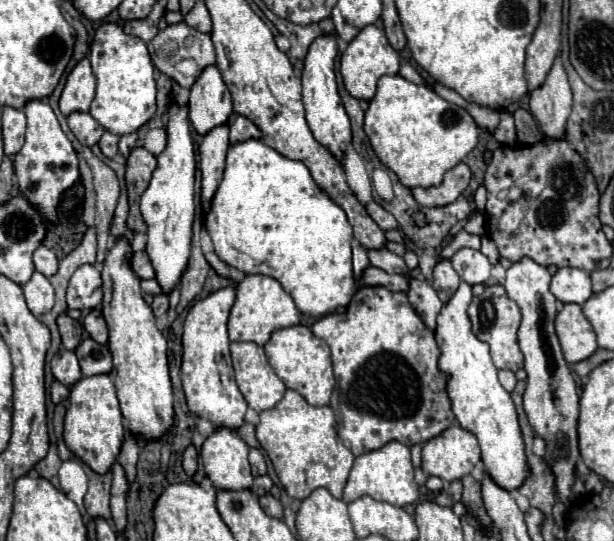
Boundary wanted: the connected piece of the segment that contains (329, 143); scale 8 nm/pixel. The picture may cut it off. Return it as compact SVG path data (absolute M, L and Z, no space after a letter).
M324 34L316 38L306 54L304 60L304 72L302 72L302 102L306 108L306 120L314 134L314 138L332 152L332 156L342 162L344 160L344 144L352 142L352 130L350 120L344 110L344 104L338 96L336 88L336 76L334 76L334 58L338 54L338 44L334 34Z

